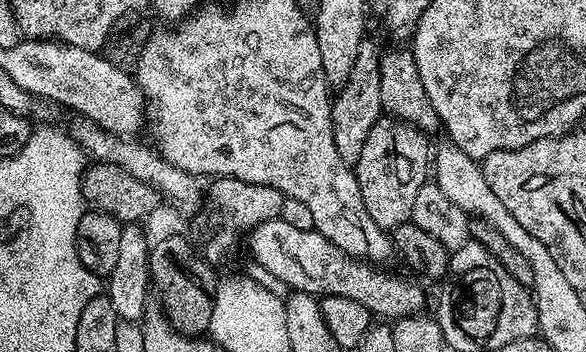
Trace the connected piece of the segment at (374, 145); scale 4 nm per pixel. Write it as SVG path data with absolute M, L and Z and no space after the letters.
M381 118L362 146L362 154L354 166L358 190L362 190L362 202L366 202L366 214L385 230L393 230L399 224L412 219L414 197L430 176L430 148L425 133L404 120Z

